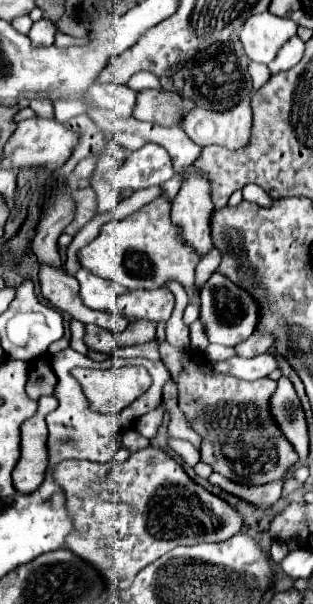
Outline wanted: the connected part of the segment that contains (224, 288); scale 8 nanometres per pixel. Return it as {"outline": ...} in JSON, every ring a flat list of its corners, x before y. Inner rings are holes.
{"outline":[[215,272,201,288,201,322,205,324,209,342,223,344,223,346,237,346,239,342,247,340,255,330,261,318,261,306,255,298,241,286,233,284,221,272]]}

